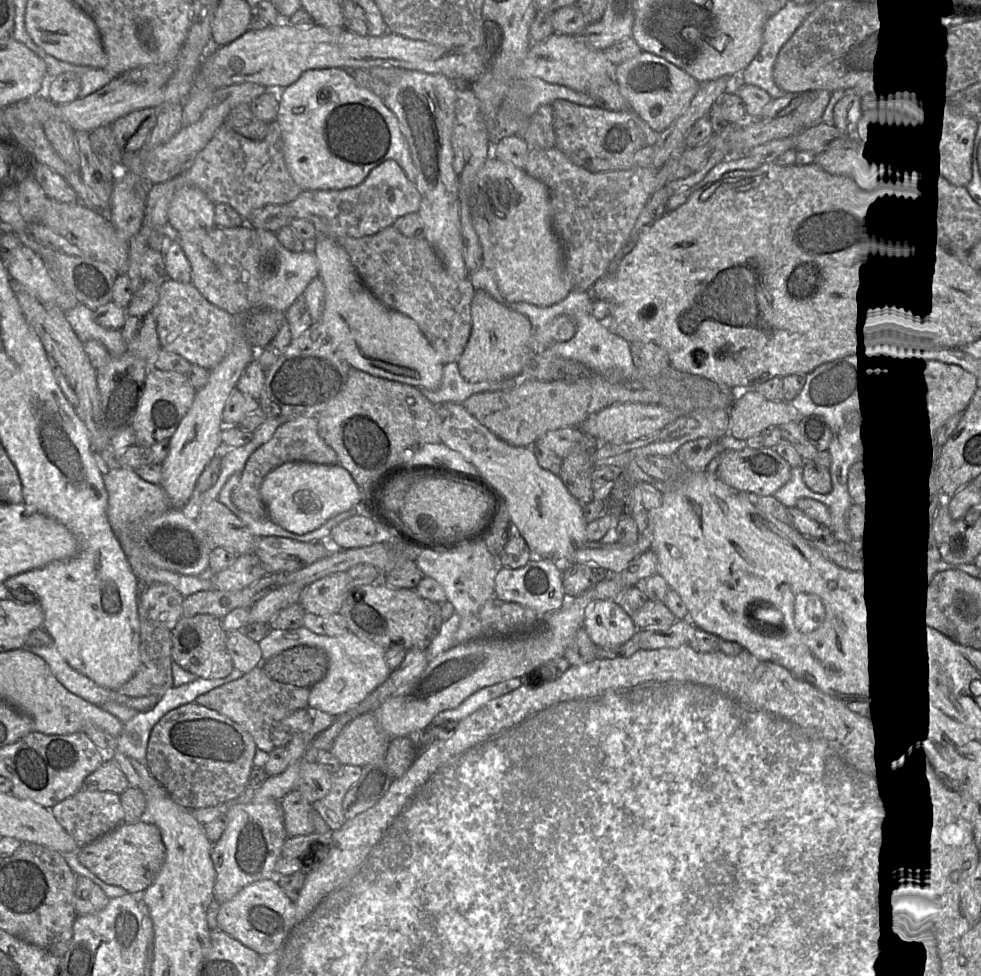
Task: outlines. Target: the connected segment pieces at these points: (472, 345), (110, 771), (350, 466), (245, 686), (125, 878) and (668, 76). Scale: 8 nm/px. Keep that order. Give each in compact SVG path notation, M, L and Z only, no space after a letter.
M475 290L471 302L472 327L466 347L458 360L461 376L468 382L504 381L521 374L535 356L534 329L530 320L491 297L484 290Z
M112 759L104 762L84 779L82 790L113 792L120 795L130 784L118 764Z
M351 368L343 388L317 414L318 431L336 452L338 464L345 468L365 495L370 485L389 466L408 462L410 454L429 443L440 443L443 417L419 389L406 383L373 376Z
M261 666L242 677L198 696L195 702L215 710L242 726L253 738L257 748L271 752L275 747L271 738L274 725L297 710L308 707L310 688L285 684L270 678Z
M147 821L122 822L96 841L80 847L79 862L100 880L134 893L144 891L155 880L166 857L166 848L159 828Z
M644 51L616 65L614 82L631 110L658 133L662 133L686 112L702 85L666 59Z

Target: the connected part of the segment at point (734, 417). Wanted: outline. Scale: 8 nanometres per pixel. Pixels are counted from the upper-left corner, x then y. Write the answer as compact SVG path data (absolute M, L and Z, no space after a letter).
M747 389L738 392L730 409L729 433L746 441L771 426L779 427L798 419L799 412L791 403L770 401L754 389Z

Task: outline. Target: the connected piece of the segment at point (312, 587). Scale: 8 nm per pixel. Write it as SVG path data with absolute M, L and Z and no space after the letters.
M339 572L304 587L298 603L305 612L328 616L339 612L349 591L347 572Z

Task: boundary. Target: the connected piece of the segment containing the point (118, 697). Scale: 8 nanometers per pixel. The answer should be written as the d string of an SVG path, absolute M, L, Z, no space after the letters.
M54 643L50 646L26 648L48 664L53 675L68 691L97 706L106 702L115 702L142 712L153 708L161 698L158 695L130 697L97 685L93 680L73 669Z

